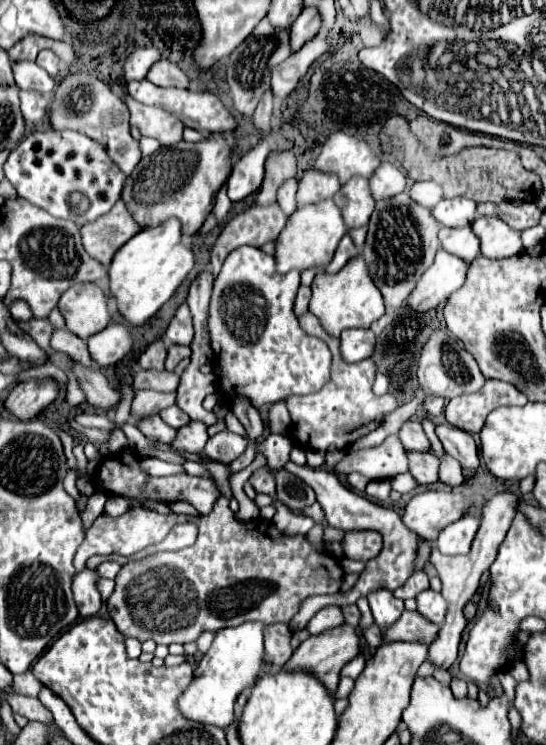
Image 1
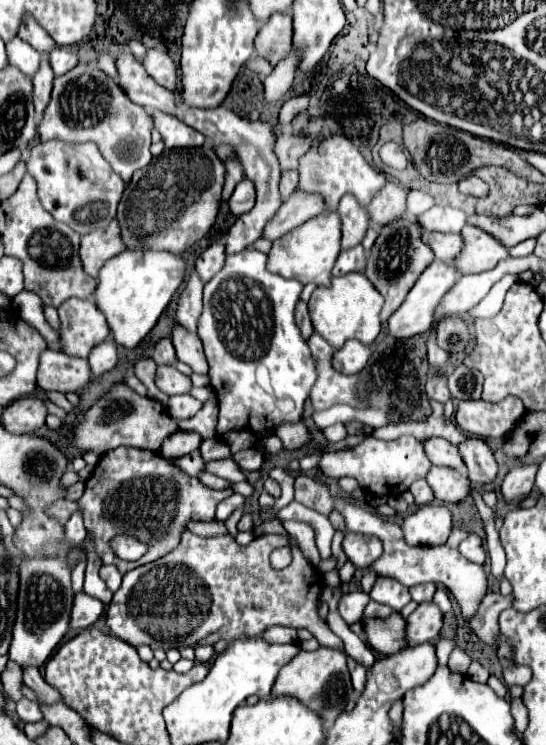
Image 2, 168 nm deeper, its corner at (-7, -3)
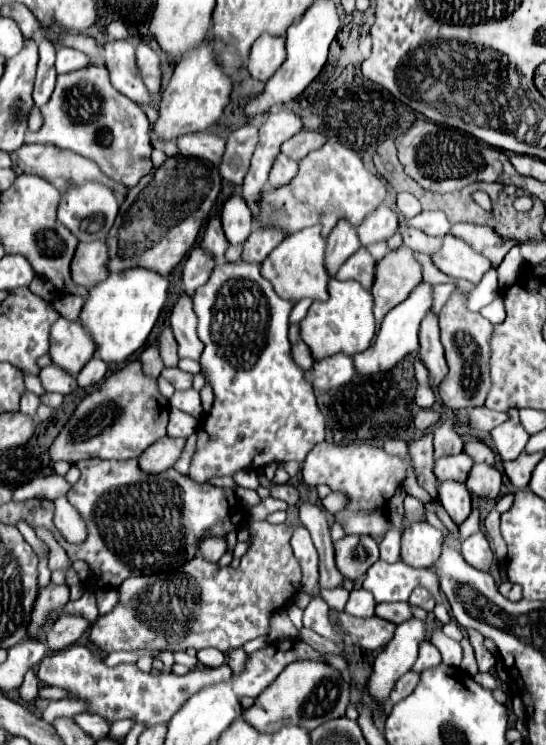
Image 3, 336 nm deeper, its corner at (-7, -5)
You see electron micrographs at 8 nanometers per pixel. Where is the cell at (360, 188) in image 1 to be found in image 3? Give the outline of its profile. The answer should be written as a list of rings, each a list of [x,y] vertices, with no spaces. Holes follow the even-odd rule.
[[[342,218],[334,230],[328,236],[328,248],[326,248],[326,264],[328,264],[328,272],[330,276],[336,274],[336,270],[360,248],[360,238],[356,228]]]

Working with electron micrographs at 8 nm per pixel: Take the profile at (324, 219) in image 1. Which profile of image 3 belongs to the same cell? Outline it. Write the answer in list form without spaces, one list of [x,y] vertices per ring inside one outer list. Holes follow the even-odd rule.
[[[320,224],[298,230],[268,254],[268,258],[262,262],[262,276],[274,284],[278,296],[290,298],[294,302],[298,302],[300,298],[328,300],[330,274],[324,264],[324,252],[326,252],[326,236],[322,236]]]

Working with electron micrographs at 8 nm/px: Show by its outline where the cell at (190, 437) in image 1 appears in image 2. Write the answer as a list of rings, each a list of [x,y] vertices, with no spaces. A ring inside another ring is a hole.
[[[176,430],[172,436],[168,436],[162,446],[160,446],[160,454],[166,460],[174,460],[174,458],[182,458],[194,450],[198,450],[202,444],[200,434],[196,432],[184,432],[184,430]]]

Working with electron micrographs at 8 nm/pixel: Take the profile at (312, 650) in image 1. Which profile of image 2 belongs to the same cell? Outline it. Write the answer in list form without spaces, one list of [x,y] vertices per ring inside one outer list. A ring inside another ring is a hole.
[[[318,648],[314,652],[298,652],[284,670],[280,670],[274,688],[272,688],[272,698],[278,696],[292,696],[298,702],[304,702],[304,706],[310,706],[312,712],[320,714],[324,718],[324,724],[330,726],[346,708],[348,696],[352,694],[352,682],[350,682],[350,672],[346,666],[346,656],[338,650],[330,648]]]

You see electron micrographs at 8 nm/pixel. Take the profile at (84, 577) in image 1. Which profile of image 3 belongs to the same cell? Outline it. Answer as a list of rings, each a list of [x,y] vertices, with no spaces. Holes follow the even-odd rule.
[[[62,614],[50,628],[48,628],[48,648],[58,652],[72,644],[76,644],[82,634],[88,630],[90,622],[82,614]]]

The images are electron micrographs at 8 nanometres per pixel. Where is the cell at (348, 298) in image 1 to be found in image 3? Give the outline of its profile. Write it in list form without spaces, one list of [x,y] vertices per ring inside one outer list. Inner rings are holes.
[[[330,278],[328,292],[330,298],[326,302],[314,302],[310,306],[306,318],[300,322],[300,336],[304,336],[304,342],[308,344],[308,348],[312,348],[312,356],[316,356],[316,360],[334,356],[336,352],[344,352],[348,356],[364,352],[376,336],[372,294],[356,280],[340,282],[336,278]]]

